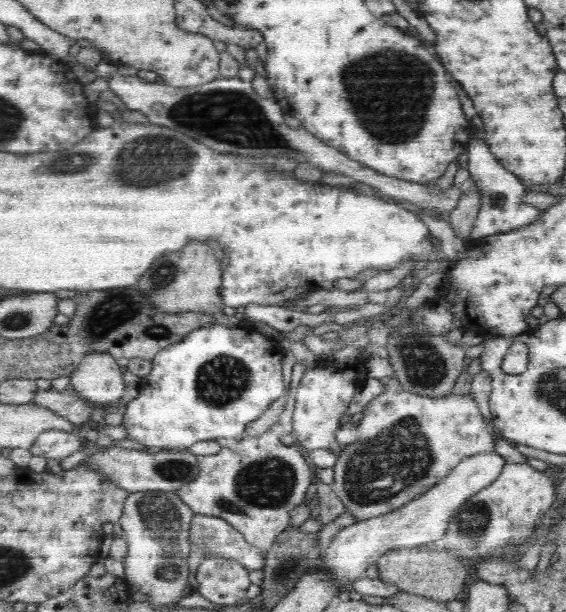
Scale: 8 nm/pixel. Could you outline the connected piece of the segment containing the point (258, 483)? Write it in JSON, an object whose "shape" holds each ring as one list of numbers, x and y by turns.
{"shape":[[298,362,293,366,288,400,279,421,260,436,245,435,231,448,223,447,214,455,197,456,198,477,176,491,192,512,219,517,231,523,252,547,257,547,264,555,276,536,290,526,290,512,305,503,314,475,297,446,280,442,282,435,293,433,291,419,295,408,295,389,306,370]]}

